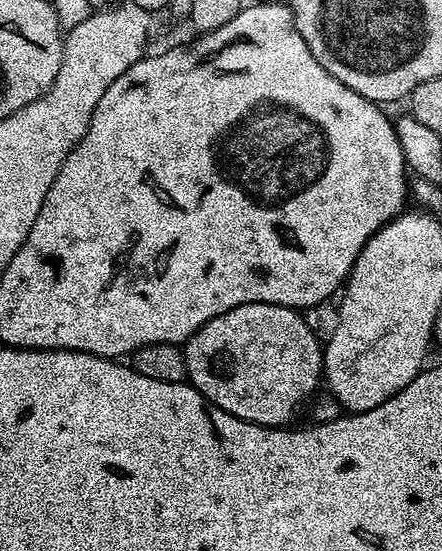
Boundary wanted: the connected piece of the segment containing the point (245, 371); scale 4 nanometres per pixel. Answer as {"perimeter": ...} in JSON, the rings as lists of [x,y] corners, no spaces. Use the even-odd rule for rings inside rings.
{"perimeter":[[[243,304],[234,310],[226,310],[226,314],[218,314],[218,318],[210,318],[201,326],[193,336],[183,345],[184,357],[186,358],[186,370],[188,371],[187,383],[197,388],[203,396],[214,406],[226,410],[226,414],[234,414],[234,418],[242,418],[246,422],[261,424],[263,428],[279,428],[292,422],[296,416],[296,411],[307,405],[313,399],[316,387],[321,387],[324,375],[324,349],[322,340],[312,333],[312,328],[303,320],[301,313],[295,308],[278,306],[277,304]]]}

